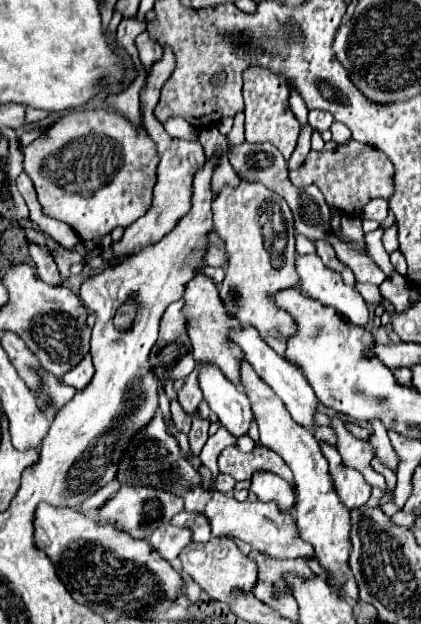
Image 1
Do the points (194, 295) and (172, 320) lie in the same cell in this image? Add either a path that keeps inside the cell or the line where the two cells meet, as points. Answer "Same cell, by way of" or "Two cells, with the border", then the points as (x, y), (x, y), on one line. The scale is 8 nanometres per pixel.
Two cells, with the border (182, 299), (185, 301), (182, 313), (186, 316), (190, 345), (193, 347), (193, 356), (198, 367)

